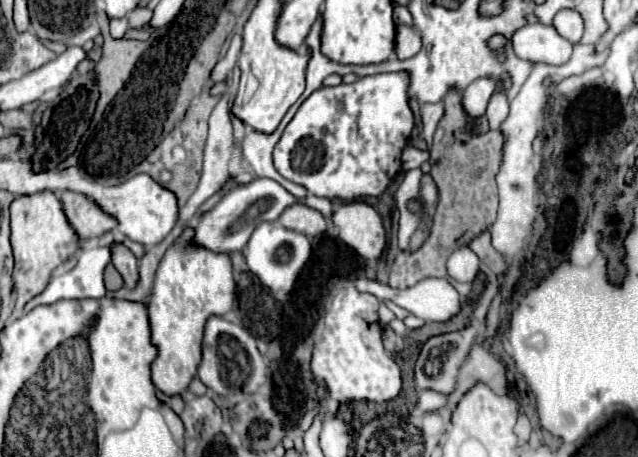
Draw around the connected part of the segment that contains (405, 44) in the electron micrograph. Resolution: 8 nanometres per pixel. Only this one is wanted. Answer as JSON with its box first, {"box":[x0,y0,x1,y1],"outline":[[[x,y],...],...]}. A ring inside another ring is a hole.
{"box":[395,25,421,59],"outline":[[[409,25],[395,27],[395,53],[399,59],[409,59],[421,49],[421,37]]]}

